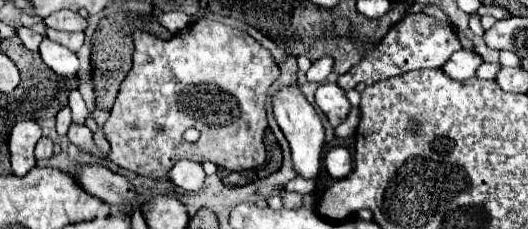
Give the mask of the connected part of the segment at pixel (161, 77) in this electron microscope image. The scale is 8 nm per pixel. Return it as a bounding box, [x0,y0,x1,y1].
[103,17,281,179]

